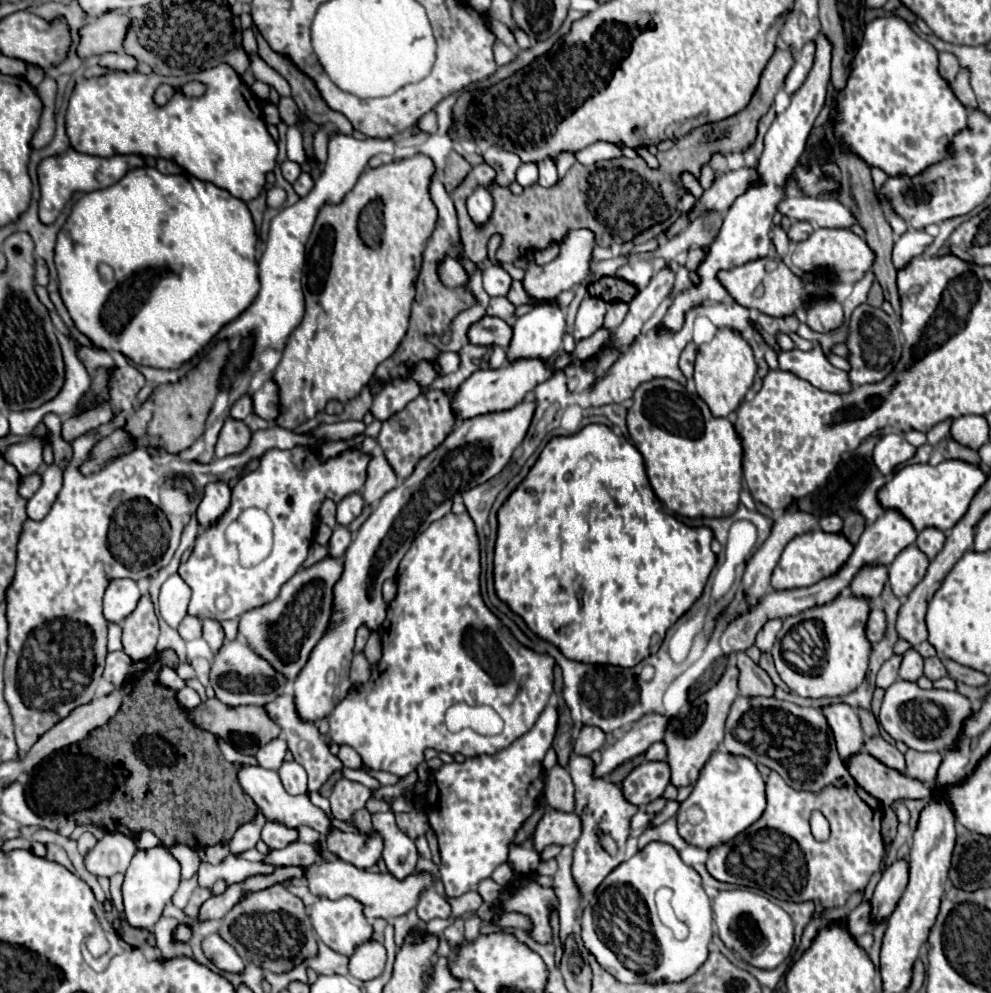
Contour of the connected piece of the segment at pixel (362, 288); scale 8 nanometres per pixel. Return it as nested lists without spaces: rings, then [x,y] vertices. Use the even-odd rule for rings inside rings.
[[[424,154],[394,160],[378,168],[368,168],[340,204],[324,206],[318,212],[314,230],[306,244],[306,266],[302,276],[306,312],[300,326],[290,334],[282,360],[272,374],[272,380],[278,386],[282,408],[276,418],[276,426],[296,430],[300,424],[324,410],[330,400],[346,404],[348,400],[356,398],[374,376],[378,364],[392,356],[392,352],[396,352],[400,340],[408,330],[410,308],[414,302],[414,282],[420,270],[420,256],[436,224],[436,208],[428,194],[432,172],[434,162]],[[372,200],[382,202],[384,214],[384,236],[378,248],[364,246],[358,238],[356,228],[358,214]]]

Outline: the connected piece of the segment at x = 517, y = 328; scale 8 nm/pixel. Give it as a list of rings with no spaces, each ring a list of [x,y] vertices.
[[[538,304],[528,314],[520,316],[514,322],[514,336],[508,346],[508,360],[516,358],[540,358],[544,362],[550,362],[550,358],[560,350],[562,338],[566,332],[564,312],[554,304]]]

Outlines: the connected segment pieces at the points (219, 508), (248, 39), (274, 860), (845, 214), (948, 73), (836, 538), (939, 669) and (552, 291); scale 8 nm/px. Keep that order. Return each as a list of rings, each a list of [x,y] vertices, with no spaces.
[[[214,482],[214,484],[206,486],[204,498],[202,498],[198,512],[196,512],[196,518],[202,528],[210,528],[212,524],[216,524],[216,520],[220,520],[220,516],[228,510],[230,496],[232,494],[230,494],[228,484]]]
[[[246,29],[242,32],[242,46],[247,53],[256,53],[258,46],[252,29]]]
[[[292,842],[282,850],[270,850],[266,862],[274,866],[308,866],[318,860],[318,850],[314,844],[306,842]]]
[[[792,194],[780,202],[778,210],[790,220],[806,220],[826,228],[850,228],[856,224],[856,218],[840,200],[824,196]]]
[[[940,52],[940,74],[944,80],[952,82],[954,76],[958,74],[960,64],[956,64],[956,56],[952,56],[950,52]]]
[[[814,530],[814,532],[806,532],[802,536],[796,536],[794,540],[790,540],[786,544],[786,548],[780,556],[780,562],[776,564],[776,568],[772,572],[772,586],[774,586],[774,590],[812,586],[812,584],[840,572],[840,568],[848,562],[852,552],[854,552],[854,544],[842,532],[830,534],[824,530]]]
[[[934,656],[934,658],[926,658],[926,662],[924,662],[924,674],[930,680],[938,680],[938,678],[946,676],[948,670],[944,668],[944,662],[938,656]]]
[[[578,228],[578,230],[570,230],[564,240],[560,242],[560,254],[546,266],[536,266],[534,260],[528,260],[528,270],[526,270],[526,278],[524,278],[524,288],[530,296],[538,298],[538,300],[554,300],[560,292],[570,290],[574,286],[578,286],[588,274],[590,274],[590,266],[592,266],[592,250],[596,246],[596,236],[592,230],[588,228]]]

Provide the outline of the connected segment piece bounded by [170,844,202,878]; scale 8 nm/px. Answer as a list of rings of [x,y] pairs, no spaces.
[[[178,844],[178,846],[172,846],[170,852],[174,854],[174,858],[180,862],[182,866],[182,878],[192,878],[200,866],[200,856],[194,848],[190,846],[184,846],[184,844]]]

